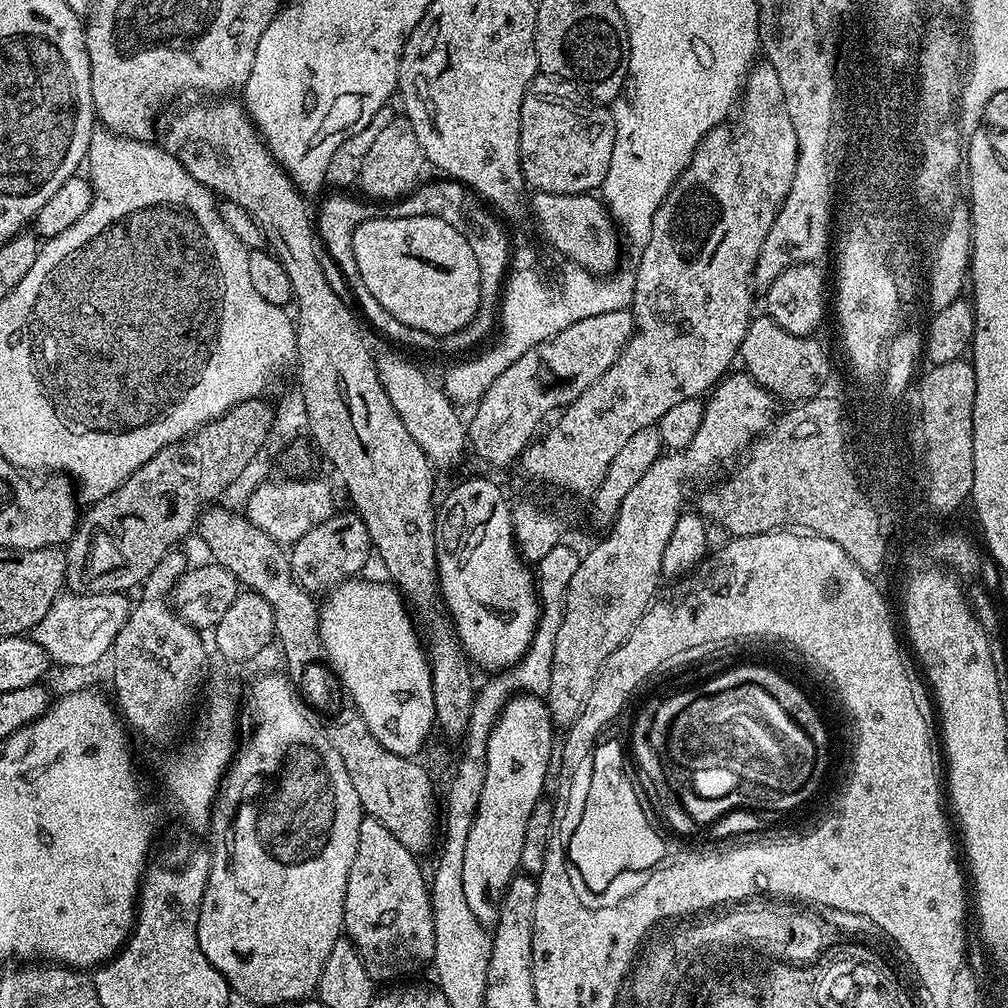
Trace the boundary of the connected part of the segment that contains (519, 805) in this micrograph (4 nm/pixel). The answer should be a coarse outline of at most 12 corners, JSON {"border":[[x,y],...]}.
{"border":[[513,695],[486,746],[462,864],[474,918],[496,924],[545,795],[554,725]]}

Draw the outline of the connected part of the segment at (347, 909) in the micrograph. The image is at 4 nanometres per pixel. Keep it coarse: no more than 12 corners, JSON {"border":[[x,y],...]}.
{"border":[[365,815],[344,932],[374,982],[434,958],[417,857]]}

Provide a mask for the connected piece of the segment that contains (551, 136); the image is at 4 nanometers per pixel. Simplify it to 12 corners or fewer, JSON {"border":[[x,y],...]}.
{"border":[[569,81],[522,98],[520,169],[550,194],[595,193],[614,118]]}

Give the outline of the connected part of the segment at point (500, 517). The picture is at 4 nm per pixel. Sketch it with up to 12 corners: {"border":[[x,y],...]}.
{"border":[[468,480],[436,513],[436,569],[469,661],[528,653],[533,569],[498,485]]}

